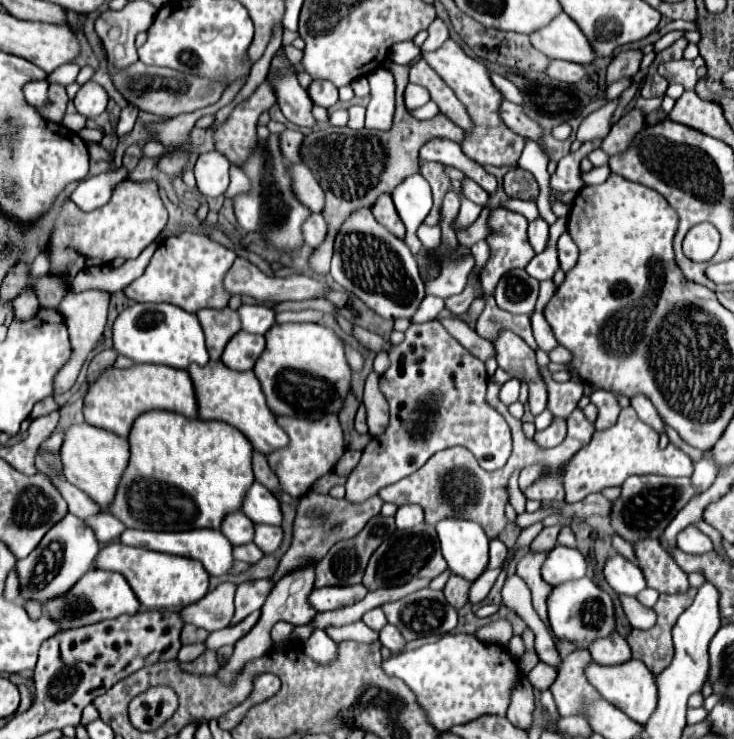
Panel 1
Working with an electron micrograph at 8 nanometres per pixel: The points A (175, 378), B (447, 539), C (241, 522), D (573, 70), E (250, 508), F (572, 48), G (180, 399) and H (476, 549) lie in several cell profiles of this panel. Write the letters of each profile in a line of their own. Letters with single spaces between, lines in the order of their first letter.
A G
B H
C
D
E
F

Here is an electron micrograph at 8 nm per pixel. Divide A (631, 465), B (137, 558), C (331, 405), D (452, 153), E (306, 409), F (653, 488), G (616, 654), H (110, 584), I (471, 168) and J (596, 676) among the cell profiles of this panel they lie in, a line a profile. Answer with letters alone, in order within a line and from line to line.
A
B
C E
D I
F
G
H
J

